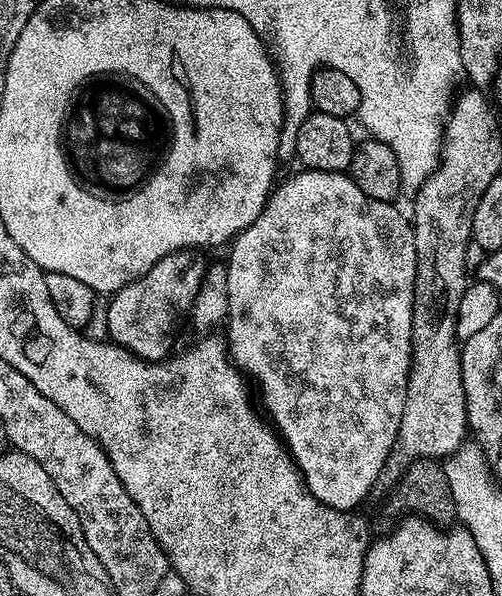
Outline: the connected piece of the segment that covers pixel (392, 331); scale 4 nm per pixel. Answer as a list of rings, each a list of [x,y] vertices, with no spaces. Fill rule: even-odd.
[[[304,168],[304,169],[303,169],[303,170],[302,170],[302,171],[299,171],[299,172],[303,172],[303,173],[295,173],[295,174],[293,174],[293,175],[292,175],[292,177],[291,177],[291,178],[289,178],[289,179],[288,179],[288,181],[287,181],[287,182],[285,182],[285,183],[284,183],[284,185],[282,185],[282,183],[279,183],[279,184],[276,184],[276,185],[275,185],[275,186],[274,186],[274,188],[272,188],[272,191],[271,191],[271,196],[270,196],[270,197],[268,197],[268,199],[267,199],[267,202],[266,202],[266,203],[265,203],[265,207],[264,207],[264,208],[263,208],[263,210],[262,210],[262,211],[261,211],[261,215],[257,215],[257,219],[253,219],[253,223],[249,223],[249,227],[245,227],[245,231],[241,231],[241,232],[240,232],[240,233],[239,233],[239,236],[238,236],[238,237],[236,237],[236,238],[235,238],[235,240],[234,240],[234,241],[232,241],[232,242],[230,242],[230,245],[229,245],[229,250],[230,250],[230,249],[231,249],[231,254],[229,254],[229,255],[228,255],[228,257],[227,257],[227,258],[225,258],[225,264],[226,264],[226,266],[227,266],[227,294],[228,294],[228,295],[229,295],[229,307],[228,307],[228,308],[227,308],[227,320],[226,320],[226,322],[225,322],[225,330],[226,330],[226,329],[227,329],[227,333],[226,333],[226,332],[225,332],[225,340],[226,340],[226,342],[227,342],[227,344],[228,344],[228,346],[229,346],[229,356],[230,356],[230,358],[231,358],[231,360],[232,360],[232,361],[234,361],[234,362],[235,362],[235,364],[236,364],[236,365],[238,365],[238,366],[239,366],[239,368],[240,368],[240,370],[242,370],[242,372],[243,372],[243,373],[244,373],[244,374],[246,374],[246,376],[247,376],[247,377],[248,377],[248,378],[250,378],[250,380],[251,380],[251,381],[252,381],[252,382],[253,382],[253,385],[254,385],[254,381],[253,381],[253,380],[255,380],[255,385],[256,385],[256,386],[255,386],[255,385],[254,385],[254,388],[255,388],[255,389],[256,389],[256,390],[258,390],[258,389],[257,389],[257,388],[259,388],[259,389],[260,389],[260,391],[261,391],[261,392],[263,392],[263,405],[264,405],[264,406],[263,406],[263,405],[262,405],[262,408],[263,408],[263,409],[264,409],[264,410],[265,410],[265,413],[266,413],[266,409],[265,409],[265,408],[267,408],[267,413],[268,413],[268,414],[267,414],[267,413],[266,413],[266,416],[267,416],[267,417],[268,417],[268,418],[269,418],[269,421],[270,421],[270,424],[271,424],[271,425],[272,425],[272,426],[273,426],[273,428],[274,428],[274,430],[275,430],[275,432],[276,432],[276,433],[278,433],[278,434],[279,434],[279,436],[280,436],[280,437],[282,437],[282,438],[283,438],[283,443],[284,443],[284,445],[286,445],[286,447],[287,447],[287,449],[288,449],[288,450],[289,450],[289,451],[290,451],[290,452],[291,452],[291,457],[292,457],[292,459],[293,459],[293,460],[294,460],[294,461],[295,461],[295,466],[296,466],[296,467],[297,467],[297,468],[298,468],[298,469],[299,469],[299,470],[300,470],[300,471],[301,471],[301,475],[302,475],[302,476],[303,476],[303,482],[304,482],[304,483],[306,483],[306,485],[307,485],[307,486],[308,486],[308,487],[309,487],[309,491],[310,491],[310,492],[311,492],[311,494],[312,494],[312,495],[313,495],[313,496],[315,496],[315,498],[316,498],[316,499],[317,499],[317,500],[319,500],[319,501],[320,501],[320,502],[321,502],[321,503],[325,503],[325,504],[326,504],[326,505],[328,505],[328,506],[329,506],[329,507],[333,507],[333,508],[334,508],[334,509],[342,509],[342,510],[344,510],[344,511],[355,511],[355,510],[358,510],[358,509],[355,509],[355,508],[357,508],[357,507],[358,507],[358,505],[359,505],[359,504],[361,504],[361,503],[362,503],[362,501],[363,501],[363,500],[365,500],[365,499],[366,499],[366,497],[367,497],[367,492],[369,492],[369,491],[370,491],[370,489],[371,489],[371,488],[373,488],[373,487],[374,487],[374,485],[375,485],[375,480],[377,480],[377,479],[378,479],[378,477],[379,477],[379,476],[381,476],[381,475],[382,475],[382,473],[383,473],[383,468],[385,468],[385,467],[386,467],[386,465],[387,465],[387,460],[389,460],[389,459],[390,459],[390,457],[391,457],[391,453],[392,453],[392,457],[393,457],[393,450],[394,450],[394,449],[395,449],[395,448],[396,448],[396,445],[397,445],[397,442],[398,442],[398,440],[399,440],[399,428],[400,428],[400,427],[401,427],[401,411],[405,411],[405,395],[406,395],[406,394],[407,394],[407,384],[408,384],[408,383],[409,383],[409,375],[410,375],[410,374],[411,374],[411,316],[412,316],[412,315],[413,315],[413,299],[414,299],[414,298],[415,298],[415,260],[416,260],[416,259],[417,259],[417,251],[416,251],[416,250],[415,250],[415,231],[414,231],[414,228],[413,228],[413,225],[412,225],[412,222],[411,222],[411,221],[410,221],[410,220],[408,220],[408,218],[407,218],[407,221],[406,221],[406,219],[405,219],[405,218],[403,218],[403,213],[402,213],[402,211],[401,211],[401,210],[399,210],[399,209],[394,209],[394,208],[395,208],[395,207],[396,207],[396,206],[395,206],[395,205],[394,205],[394,204],[392,204],[392,202],[389,202],[389,201],[378,201],[378,200],[377,200],[377,199],[373,199],[373,198],[372,198],[372,197],[370,197],[370,196],[369,196],[369,195],[365,195],[365,191],[361,191],[361,187],[357,187],[357,183],[356,183],[356,182],[355,182],[355,180],[353,180],[353,178],[351,178],[351,177],[350,177],[350,175],[348,175],[348,174],[347,174],[347,173],[346,173],[346,172],[342,172],[342,173],[330,173],[330,172],[329,172],[329,171],[317,171],[317,170],[316,170],[316,169],[308,169],[308,168]]]

